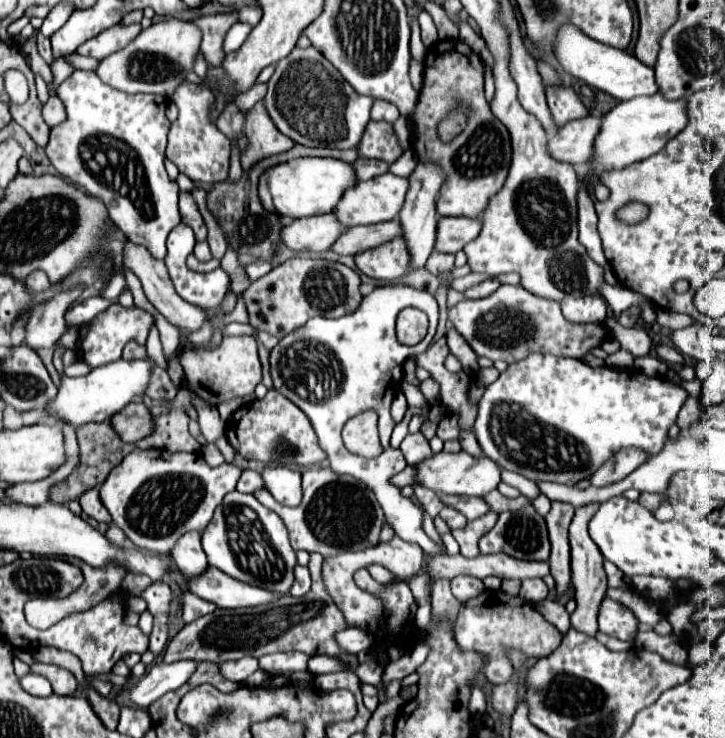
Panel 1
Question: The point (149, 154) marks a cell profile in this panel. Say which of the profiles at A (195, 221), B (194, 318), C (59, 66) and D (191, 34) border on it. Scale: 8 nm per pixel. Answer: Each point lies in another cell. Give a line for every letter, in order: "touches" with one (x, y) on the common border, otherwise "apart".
A: touches (178, 208)
B: touches (145, 248)
C: touches (65, 78)
D: touches (129, 92)

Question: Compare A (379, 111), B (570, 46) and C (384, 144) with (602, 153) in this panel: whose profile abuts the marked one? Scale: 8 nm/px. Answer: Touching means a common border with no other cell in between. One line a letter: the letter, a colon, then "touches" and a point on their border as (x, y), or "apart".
A: apart
B: touches (639, 96)
C: apart

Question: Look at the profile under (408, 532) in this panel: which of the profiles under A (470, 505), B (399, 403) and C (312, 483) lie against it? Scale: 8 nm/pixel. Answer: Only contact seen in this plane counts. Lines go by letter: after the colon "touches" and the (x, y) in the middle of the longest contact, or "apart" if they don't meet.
A: apart
B: touches (390, 408)
C: touches (362, 482)

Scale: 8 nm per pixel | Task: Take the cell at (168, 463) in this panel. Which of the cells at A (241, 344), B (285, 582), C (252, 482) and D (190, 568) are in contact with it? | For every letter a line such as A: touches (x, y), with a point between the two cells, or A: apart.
A: apart
B: touches (216, 509)
C: touches (238, 479)
D: touches (182, 535)

